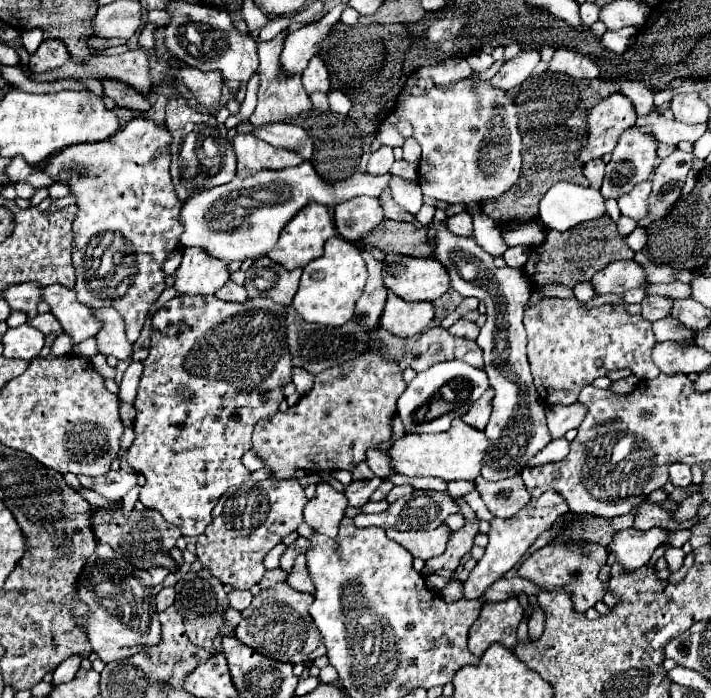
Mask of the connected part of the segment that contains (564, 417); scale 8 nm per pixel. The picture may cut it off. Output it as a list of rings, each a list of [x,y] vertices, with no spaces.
[[[575,401],[573,405],[549,405],[546,408],[546,418],[549,421],[549,431],[551,437],[557,439],[562,437],[571,429],[577,429],[581,425],[581,421],[587,415],[587,407],[579,401]]]

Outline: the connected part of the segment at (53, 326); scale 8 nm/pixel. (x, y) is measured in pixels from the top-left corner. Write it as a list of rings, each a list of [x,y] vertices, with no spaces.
[[[43,313],[43,315],[37,315],[37,317],[33,317],[33,319],[29,319],[27,321],[27,325],[33,325],[35,329],[39,329],[39,331],[43,331],[45,335],[49,335],[49,333],[55,333],[55,335],[61,335],[63,333],[63,329],[61,329],[61,323],[51,315],[51,313]]]

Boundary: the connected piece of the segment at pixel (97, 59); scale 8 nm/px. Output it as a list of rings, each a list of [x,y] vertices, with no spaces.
[[[127,51],[123,55],[95,55],[83,63],[75,63],[73,59],[63,69],[57,69],[53,73],[31,73],[31,79],[35,81],[55,81],[65,77],[95,77],[95,79],[119,79],[127,81],[131,87],[141,89],[147,93],[151,89],[151,77],[149,77],[149,55],[145,51]]]

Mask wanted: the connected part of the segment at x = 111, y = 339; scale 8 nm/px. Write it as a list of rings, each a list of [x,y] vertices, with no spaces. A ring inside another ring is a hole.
[[[113,307],[97,309],[99,319],[105,323],[103,329],[97,333],[97,345],[103,355],[113,355],[119,361],[127,361],[133,355],[133,343],[127,341],[123,317]]]

